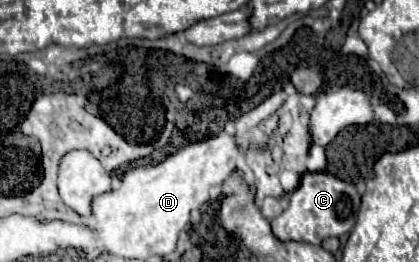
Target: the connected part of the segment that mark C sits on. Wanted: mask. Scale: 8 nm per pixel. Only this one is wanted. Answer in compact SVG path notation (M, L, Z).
M307 172L301 178L301 184L295 192L289 194L289 208L271 220L273 234L279 240L301 240L309 244L321 244L329 236L347 234L357 220L361 196L357 188L349 182L343 182L327 172Z

